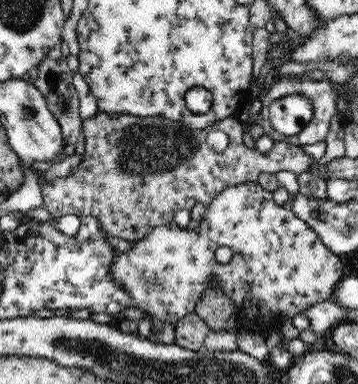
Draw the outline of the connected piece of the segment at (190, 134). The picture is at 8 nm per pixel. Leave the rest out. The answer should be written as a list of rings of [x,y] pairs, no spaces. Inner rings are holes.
[[[98,111],[83,121],[83,131],[86,151],[82,163],[72,171],[72,175],[52,179],[39,186],[46,210],[54,219],[68,215],[81,218],[92,215],[98,219],[105,233],[135,242],[146,237],[156,227],[174,223],[174,214],[177,211],[190,212],[196,203],[202,203],[208,209],[212,199],[230,187],[244,183],[256,184],[258,177],[264,173],[292,171],[298,175],[308,171],[312,163],[316,163],[302,147],[285,141],[275,141],[274,147],[266,154],[248,149],[242,142],[242,123],[235,116],[221,119],[202,129],[190,129],[163,115],[142,117]],[[216,129],[228,135],[229,142],[223,153],[214,151],[206,142],[208,133]]]

